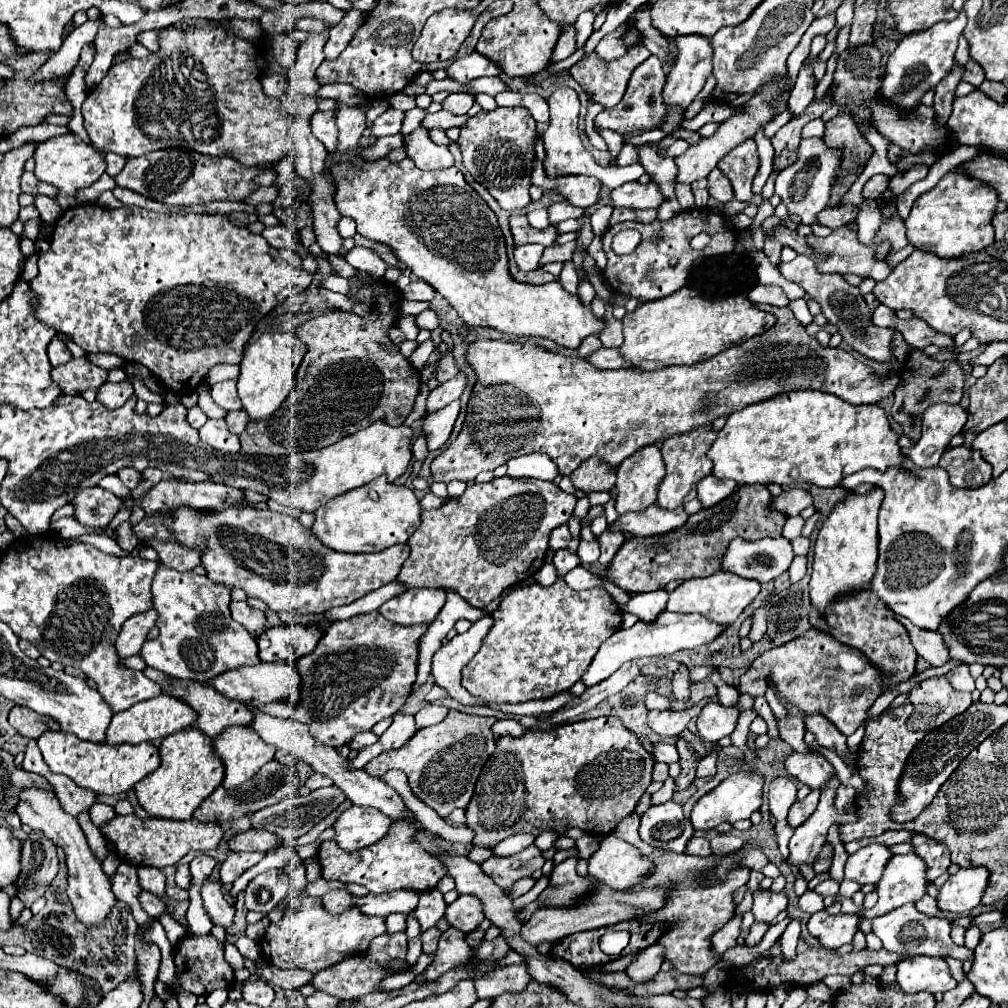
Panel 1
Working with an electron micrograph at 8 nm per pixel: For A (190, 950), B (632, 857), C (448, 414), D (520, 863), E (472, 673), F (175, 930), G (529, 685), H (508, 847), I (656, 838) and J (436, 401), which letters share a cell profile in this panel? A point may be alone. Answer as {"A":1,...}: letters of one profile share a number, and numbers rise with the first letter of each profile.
{"A":1,"B":2,"C":3,"D":4,"E":5,"F":6,"G":5,"H":7,"I":8,"J":9}

